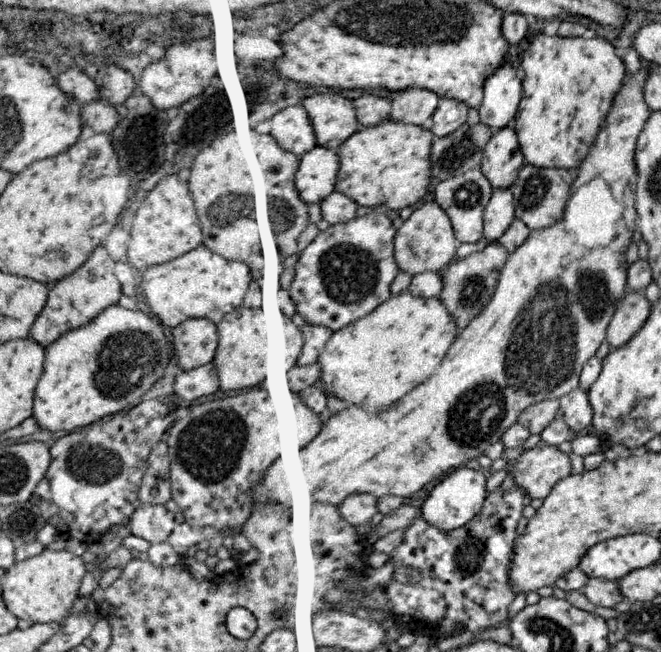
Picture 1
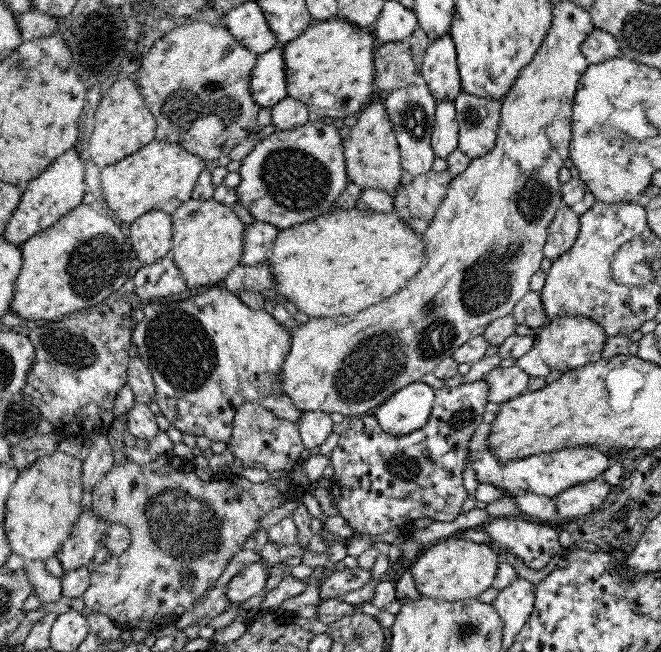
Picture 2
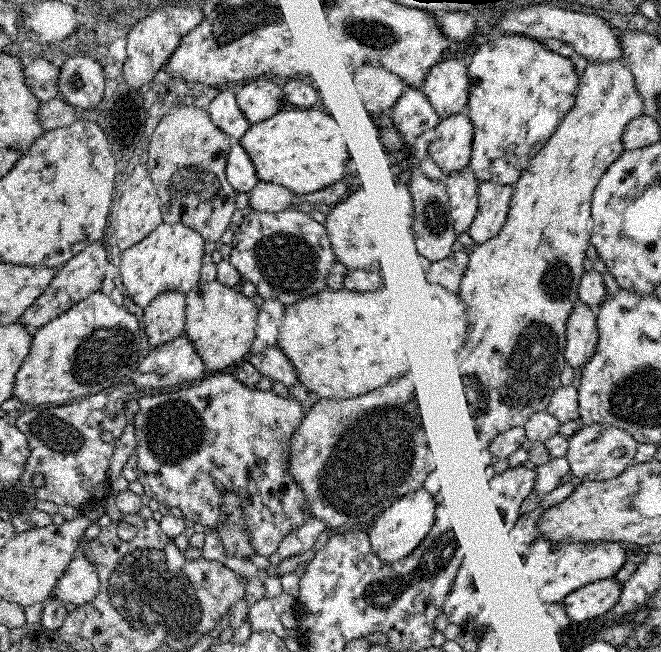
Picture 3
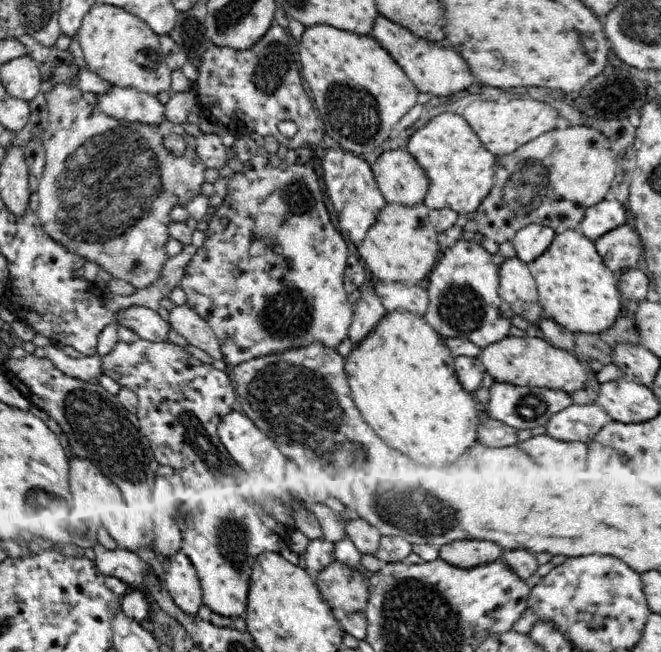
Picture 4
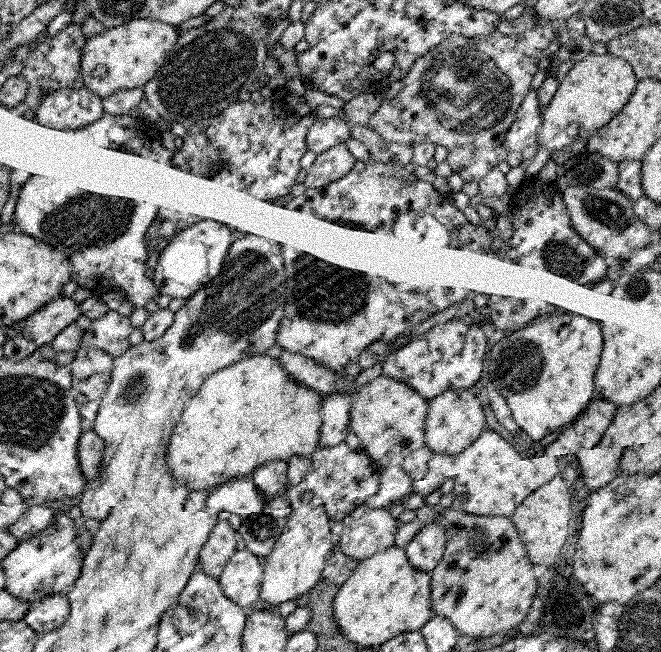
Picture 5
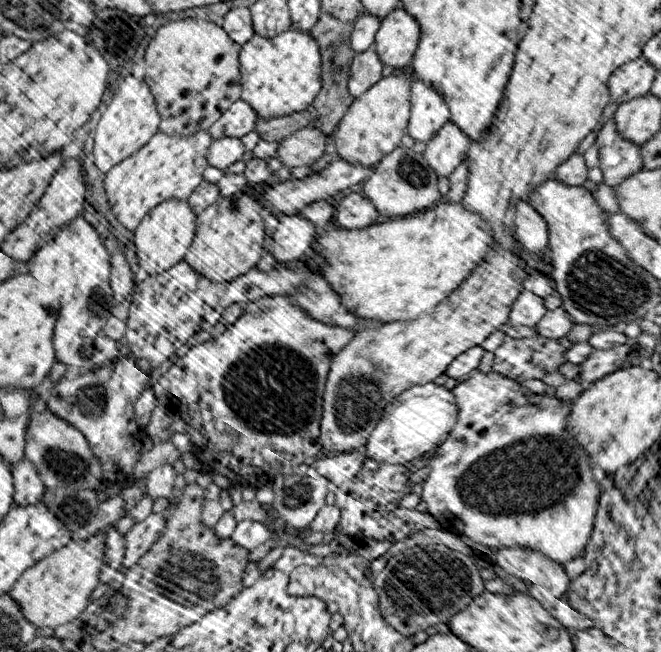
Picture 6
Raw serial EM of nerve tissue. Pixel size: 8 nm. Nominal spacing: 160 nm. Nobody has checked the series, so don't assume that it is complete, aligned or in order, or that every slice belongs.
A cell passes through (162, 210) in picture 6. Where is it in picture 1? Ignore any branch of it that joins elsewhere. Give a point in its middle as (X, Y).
(197, 340)

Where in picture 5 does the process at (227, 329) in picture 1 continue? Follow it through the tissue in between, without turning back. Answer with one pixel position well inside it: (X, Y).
(386, 415)

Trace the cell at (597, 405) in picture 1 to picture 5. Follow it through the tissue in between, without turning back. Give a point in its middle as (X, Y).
(21, 411)

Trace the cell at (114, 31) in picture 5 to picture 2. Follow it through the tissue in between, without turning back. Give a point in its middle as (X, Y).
(460, 569)

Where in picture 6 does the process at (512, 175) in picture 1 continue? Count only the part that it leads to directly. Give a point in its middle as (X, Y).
(399, 37)

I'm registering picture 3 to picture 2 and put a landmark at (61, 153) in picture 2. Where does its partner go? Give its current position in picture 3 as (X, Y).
(91, 246)

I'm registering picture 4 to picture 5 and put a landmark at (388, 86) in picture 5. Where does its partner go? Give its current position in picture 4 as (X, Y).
(99, 268)

